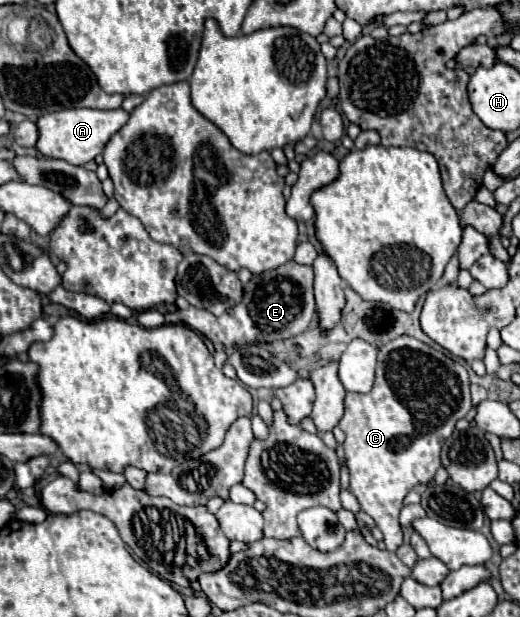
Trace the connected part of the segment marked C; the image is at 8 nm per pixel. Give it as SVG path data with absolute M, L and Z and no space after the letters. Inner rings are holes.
M400 335L398 339L392 339L384 347L380 347L372 391L366 395L346 393L344 407L346 411L340 421L340 429L346 435L344 451L350 471L350 491L356 495L360 509L376 521L378 529L384 535L386 549L396 551L402 543L402 527L398 523L398 515L404 495L414 485L432 481L436 469L440 467L442 443L452 435L456 421L472 409L468 373L452 357L428 347L426 343L410 335Z

